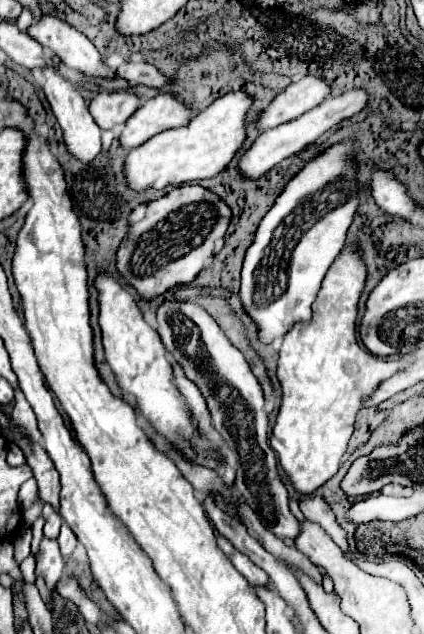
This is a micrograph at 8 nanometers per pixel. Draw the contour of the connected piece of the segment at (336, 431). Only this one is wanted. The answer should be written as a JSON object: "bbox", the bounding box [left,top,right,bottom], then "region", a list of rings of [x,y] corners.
{"bbox":[269,244,403,496],"region":[[[353,244],[329,268],[313,302],[313,316],[299,322],[283,338],[279,350],[277,378],[281,384],[281,406],[269,442],[293,488],[303,496],[311,496],[337,474],[341,456],[353,434],[361,398],[369,396],[381,380],[393,376],[403,366],[401,360],[371,356],[357,344],[355,318],[363,286],[365,264]]]}

